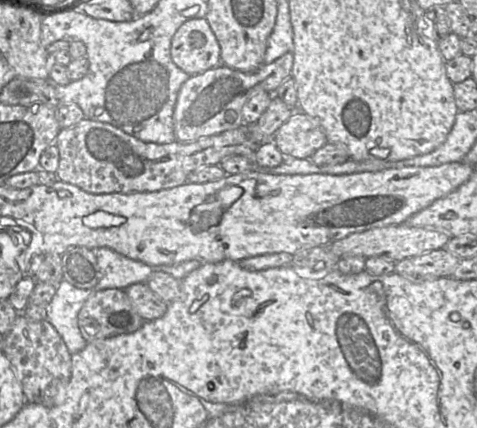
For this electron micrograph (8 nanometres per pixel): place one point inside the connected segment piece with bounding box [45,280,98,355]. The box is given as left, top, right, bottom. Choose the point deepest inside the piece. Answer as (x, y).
(62, 312)

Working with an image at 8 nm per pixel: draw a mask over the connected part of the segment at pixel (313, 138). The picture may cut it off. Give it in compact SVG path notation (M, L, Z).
M294 111L272 139L288 159L309 159L328 139L320 123L301 111Z

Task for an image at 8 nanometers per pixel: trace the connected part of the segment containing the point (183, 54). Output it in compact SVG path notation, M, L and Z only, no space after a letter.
M206 18L183 23L171 42L173 63L190 76L217 67L221 48Z

